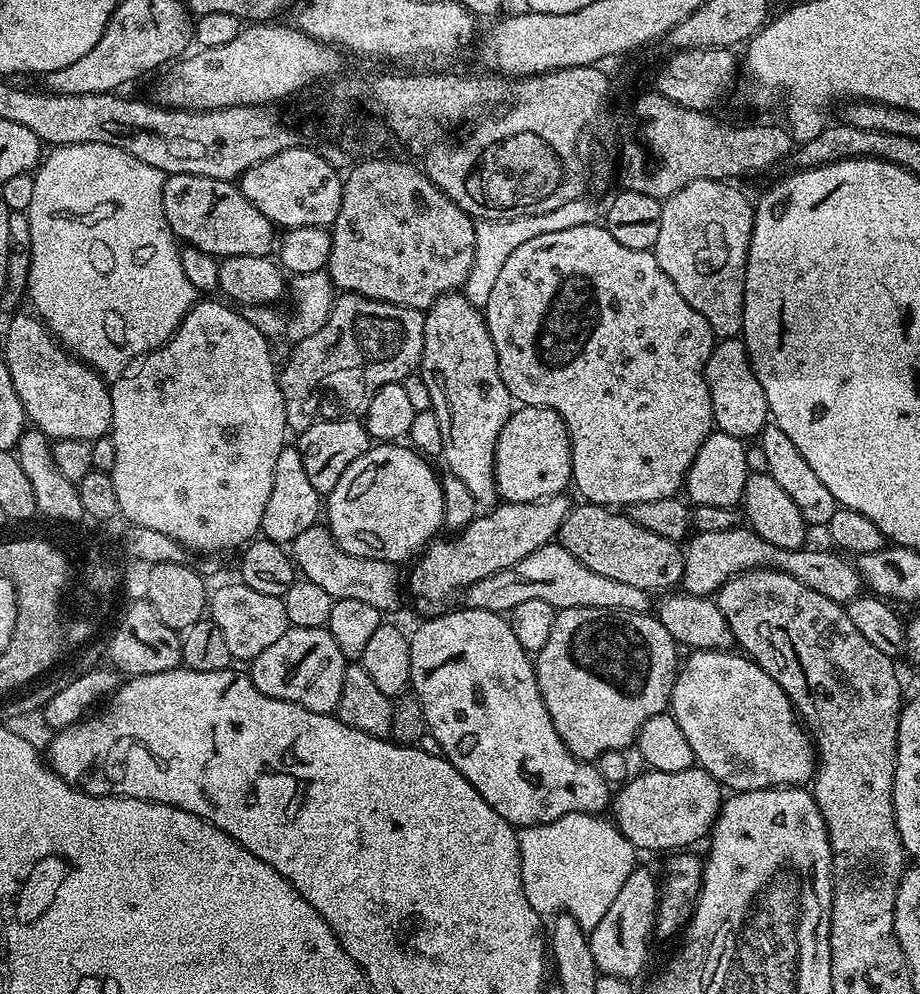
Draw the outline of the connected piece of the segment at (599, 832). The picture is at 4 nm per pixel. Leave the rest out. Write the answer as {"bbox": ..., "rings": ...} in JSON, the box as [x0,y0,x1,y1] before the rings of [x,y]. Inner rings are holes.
{"bbox":[517,812,638,930],"rings":[[[571,812],[549,824],[535,824],[517,831],[518,850],[522,862],[522,886],[530,906],[534,906],[536,912],[573,916],[578,926],[586,930],[602,922],[618,890],[622,890],[626,878],[630,878],[633,868],[638,864],[636,847],[620,833],[619,827],[611,819],[608,821],[603,820],[604,818],[603,815],[590,812]]]}

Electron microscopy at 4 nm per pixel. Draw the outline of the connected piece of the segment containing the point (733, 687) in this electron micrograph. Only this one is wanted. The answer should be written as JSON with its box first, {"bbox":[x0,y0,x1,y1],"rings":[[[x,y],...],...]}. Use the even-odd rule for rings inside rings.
{"bbox":[670,648,816,793],"rings":[[[705,648],[693,651],[689,656],[692,657],[685,664],[683,661],[679,665],[672,684],[670,711],[678,726],[682,726],[686,742],[690,742],[695,763],[725,789],[732,788],[728,790],[733,793],[807,785],[816,771],[816,749],[807,731],[798,723],[782,686],[778,686],[778,682],[774,682],[774,678],[754,661],[732,650]]]}

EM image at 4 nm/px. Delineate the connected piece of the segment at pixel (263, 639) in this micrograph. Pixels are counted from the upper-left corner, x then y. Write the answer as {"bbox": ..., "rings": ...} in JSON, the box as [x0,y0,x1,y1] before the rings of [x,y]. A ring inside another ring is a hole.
{"bbox":[210,582,290,662],"rings":[[[239,582],[224,584],[213,591],[210,596],[210,619],[222,630],[226,647],[230,649],[233,661],[251,662],[262,650],[274,646],[282,634],[290,627],[286,618],[286,606],[283,599],[270,594],[258,594],[258,590],[250,590],[250,586]]]}

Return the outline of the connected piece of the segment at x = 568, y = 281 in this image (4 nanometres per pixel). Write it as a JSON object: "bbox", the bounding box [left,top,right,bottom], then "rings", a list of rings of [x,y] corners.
{"bbox":[482,223,714,506],"rings":[[[599,223],[573,226],[568,230],[555,231],[552,234],[541,234],[538,238],[532,238],[514,250],[510,258],[503,263],[502,270],[499,271],[498,278],[495,279],[494,288],[490,293],[489,301],[482,307],[484,321],[490,330],[490,338],[494,342],[494,354],[498,356],[498,370],[502,374],[502,382],[506,382],[506,390],[512,395],[513,401],[517,405],[527,406],[529,408],[549,408],[554,410],[562,418],[562,422],[568,431],[568,437],[572,443],[572,484],[581,492],[583,499],[589,504],[599,504],[601,506],[620,506],[616,504],[625,504],[631,506],[638,502],[654,502],[658,498],[666,498],[667,496],[676,496],[677,493],[685,487],[688,479],[688,470],[694,458],[698,454],[698,450],[702,446],[702,442],[706,442],[706,438],[714,431],[712,423],[712,407],[710,406],[710,390],[708,383],[704,377],[704,367],[710,358],[714,347],[714,337],[710,330],[710,322],[706,322],[706,318],[702,318],[702,314],[698,314],[698,310],[694,310],[694,306],[690,306],[690,302],[686,302],[686,298],[682,298],[682,294],[678,294],[678,286],[674,286],[674,282],[670,282],[670,278],[666,278],[666,274],[662,270],[662,266],[658,266],[655,255],[651,251],[643,252],[642,250],[630,250],[630,246],[622,246],[622,242],[614,242],[614,234],[610,234],[607,228]]]}

